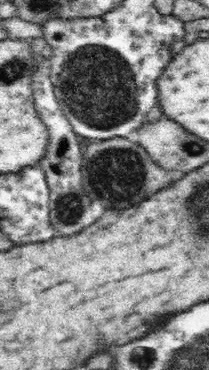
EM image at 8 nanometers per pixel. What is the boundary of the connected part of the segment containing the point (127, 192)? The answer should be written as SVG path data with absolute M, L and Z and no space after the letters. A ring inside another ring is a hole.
M114 137L91 143L84 153L84 189L92 200L102 200L106 208L128 208L134 206L166 184L172 182L169 170L159 166L139 143L132 143L127 137Z

